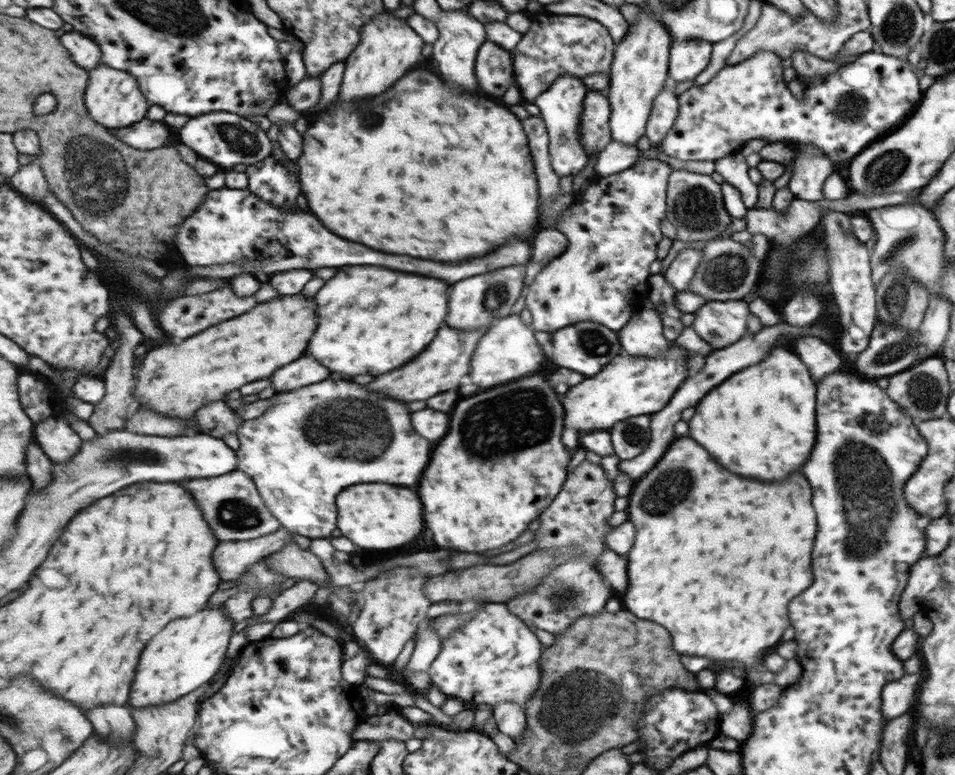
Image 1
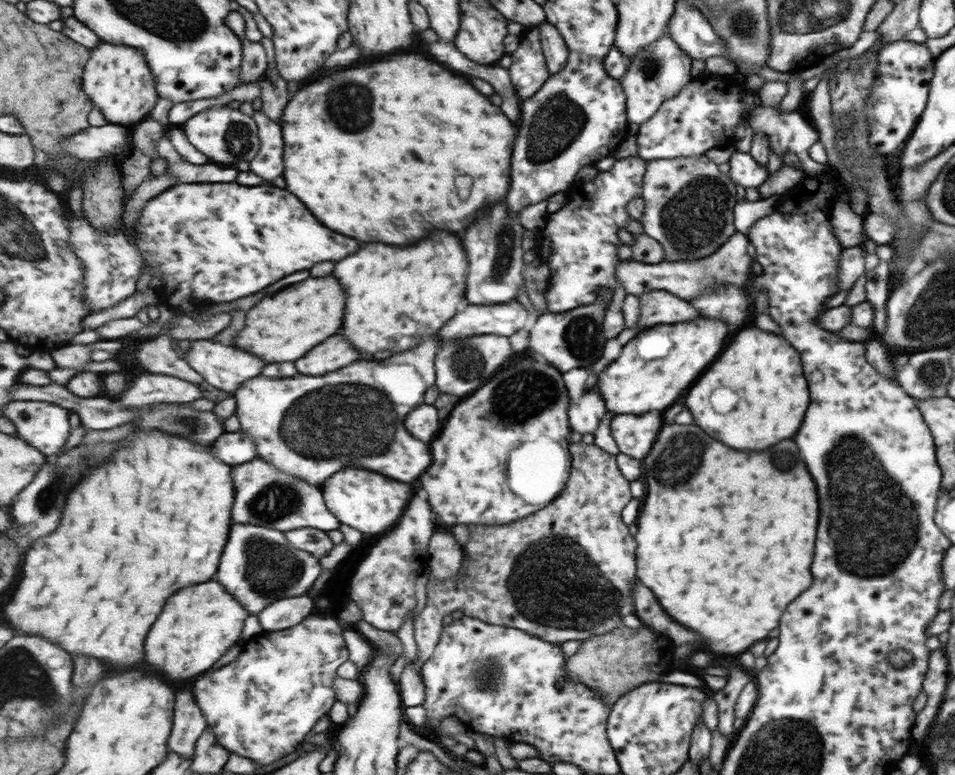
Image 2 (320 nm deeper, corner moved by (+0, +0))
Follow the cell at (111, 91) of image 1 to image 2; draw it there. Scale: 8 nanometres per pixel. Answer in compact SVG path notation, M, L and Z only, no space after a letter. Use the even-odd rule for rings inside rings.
M101 41L92 51L84 70L84 91L92 97L94 105L108 123L135 126L147 118L155 108L159 92L155 77L144 52L127 45Z

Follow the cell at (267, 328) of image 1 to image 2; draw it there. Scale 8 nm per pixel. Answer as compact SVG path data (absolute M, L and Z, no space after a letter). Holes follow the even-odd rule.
M335 276L309 278L275 296L265 298L247 314L247 328L235 336L237 346L261 356L267 362L295 362L317 344L337 334L345 322L347 294Z

